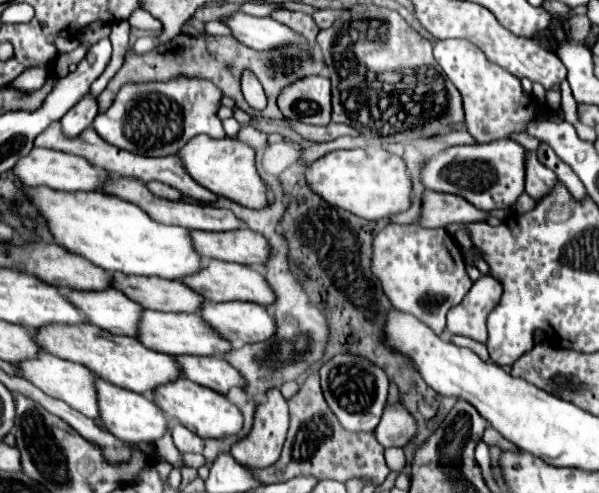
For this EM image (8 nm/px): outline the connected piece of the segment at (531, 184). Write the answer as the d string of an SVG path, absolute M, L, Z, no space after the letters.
M528 152L528 164L526 164L526 192L538 200L542 198L544 194L550 192L550 188L554 186L556 182L556 174L546 168L544 164L538 162L536 158L536 152Z

